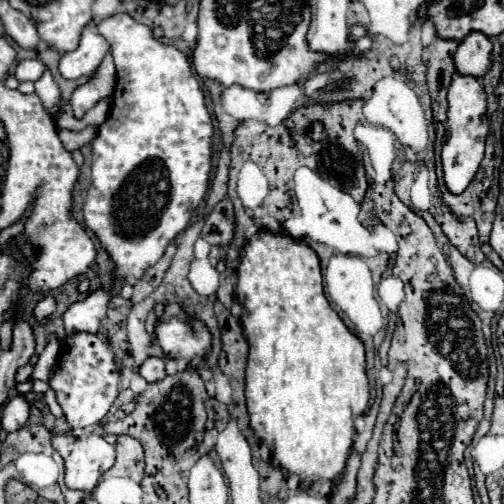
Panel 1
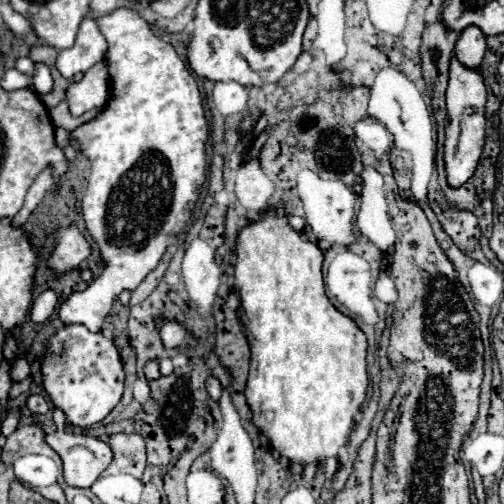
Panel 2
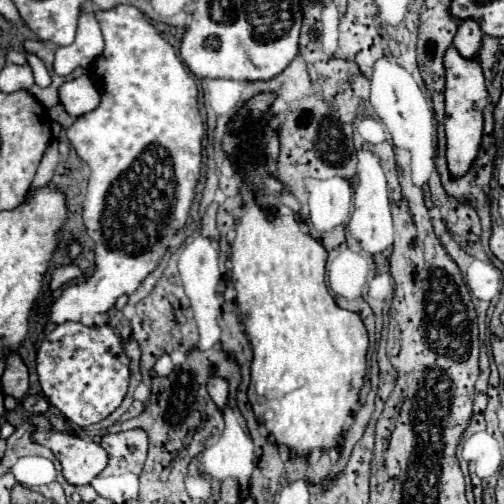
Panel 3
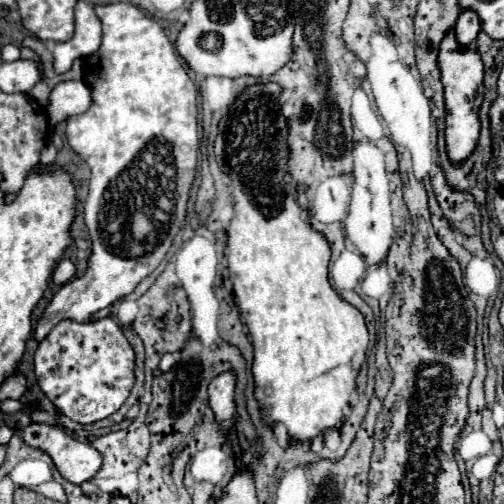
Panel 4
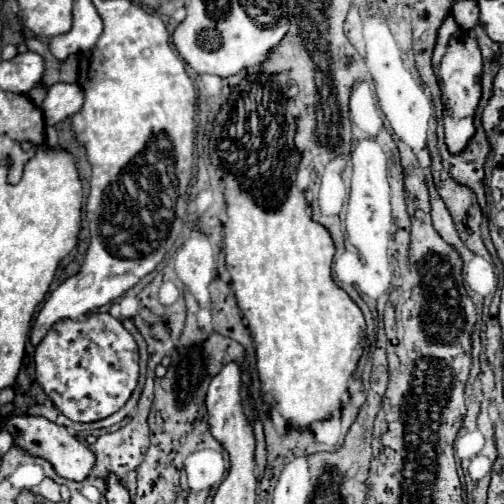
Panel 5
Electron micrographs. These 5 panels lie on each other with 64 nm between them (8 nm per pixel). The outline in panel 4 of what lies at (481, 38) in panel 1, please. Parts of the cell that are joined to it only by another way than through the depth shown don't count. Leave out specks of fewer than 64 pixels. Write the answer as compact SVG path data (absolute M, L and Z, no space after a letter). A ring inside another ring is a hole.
M466 10L466 12L460 12L458 16L458 22L456 22L456 40L460 46L468 48L476 42L476 36L480 32L480 22L478 22L478 16L472 12L472 10Z

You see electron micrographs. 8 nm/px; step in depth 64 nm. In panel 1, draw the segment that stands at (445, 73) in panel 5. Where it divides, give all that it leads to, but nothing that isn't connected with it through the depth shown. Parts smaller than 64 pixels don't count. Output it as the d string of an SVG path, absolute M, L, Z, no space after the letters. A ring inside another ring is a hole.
M458 72L452 78L448 90L448 120L446 120L446 140L442 146L442 170L446 188L452 194L464 192L472 182L472 176L478 172L478 166L484 158L484 142L488 136L488 118L486 118L486 92L480 80L472 76L460 76Z

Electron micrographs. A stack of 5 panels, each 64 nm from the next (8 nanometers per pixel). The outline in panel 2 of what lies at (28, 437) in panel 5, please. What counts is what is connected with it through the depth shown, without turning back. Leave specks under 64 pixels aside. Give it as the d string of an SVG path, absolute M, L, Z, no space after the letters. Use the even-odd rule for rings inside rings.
M56 430L48 434L46 440L64 462L66 484L90 488L112 462L112 450L106 442L94 436L86 436L84 432L73 433Z

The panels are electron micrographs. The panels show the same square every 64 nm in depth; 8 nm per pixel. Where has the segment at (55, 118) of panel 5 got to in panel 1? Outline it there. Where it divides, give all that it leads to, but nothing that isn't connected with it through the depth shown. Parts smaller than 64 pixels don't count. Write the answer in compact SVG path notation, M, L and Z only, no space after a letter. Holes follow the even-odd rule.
M108 52L106 58L102 60L102 64L98 66L98 70L94 72L92 80L74 90L74 94L70 98L74 116L82 118L84 112L88 112L98 100L112 96L114 84L116 84L116 70L114 70L114 62L112 62L112 54Z

